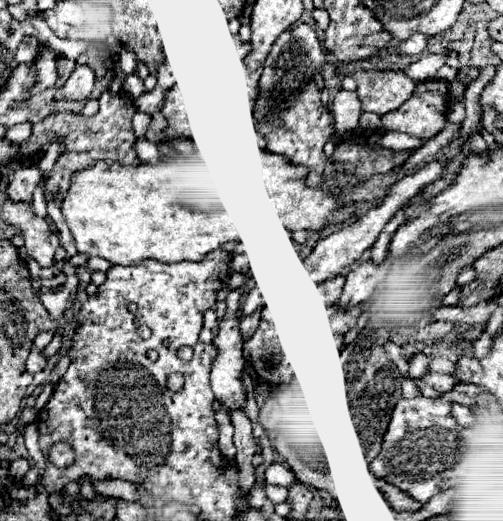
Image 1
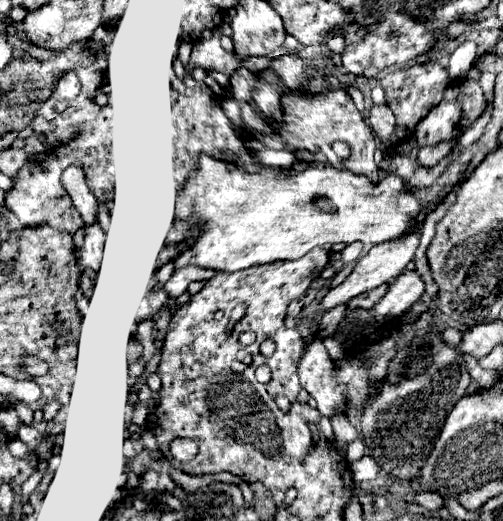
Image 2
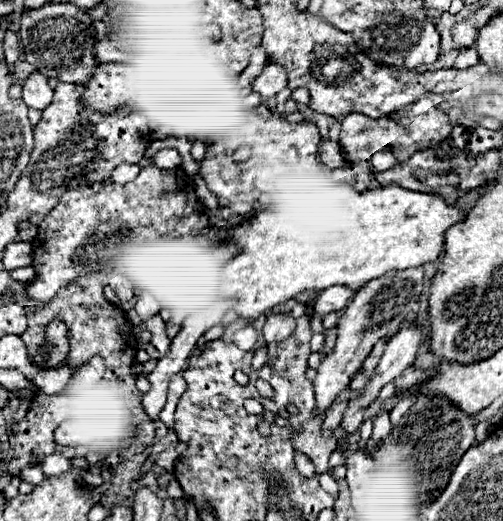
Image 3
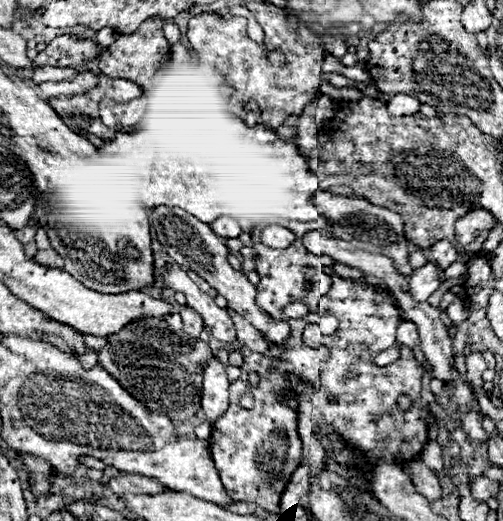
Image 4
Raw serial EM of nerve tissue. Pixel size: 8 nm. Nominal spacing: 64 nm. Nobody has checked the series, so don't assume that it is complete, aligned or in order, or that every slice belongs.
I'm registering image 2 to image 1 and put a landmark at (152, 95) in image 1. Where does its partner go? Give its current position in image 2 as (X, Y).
(227, 80)

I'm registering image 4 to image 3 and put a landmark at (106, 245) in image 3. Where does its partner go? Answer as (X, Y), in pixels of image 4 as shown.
(442, 175)

